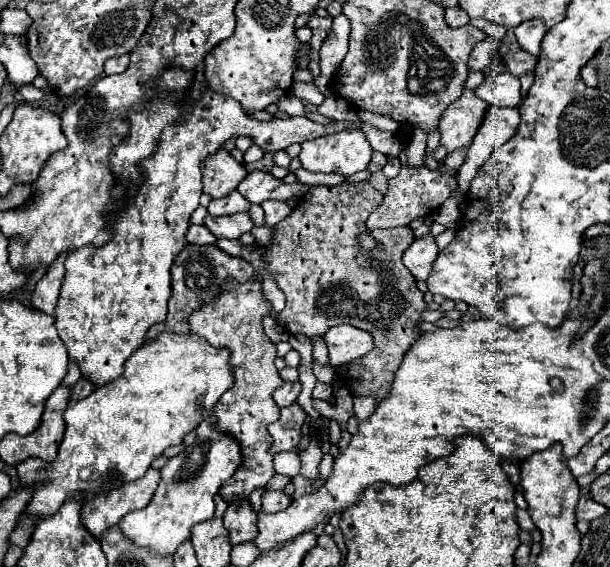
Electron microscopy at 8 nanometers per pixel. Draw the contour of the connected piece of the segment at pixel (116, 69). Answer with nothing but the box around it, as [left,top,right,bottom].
[104,55,128,75]

